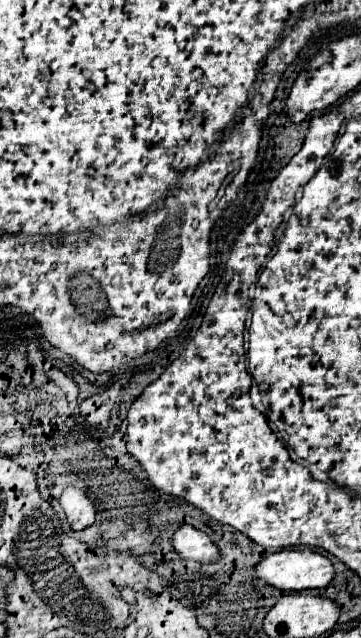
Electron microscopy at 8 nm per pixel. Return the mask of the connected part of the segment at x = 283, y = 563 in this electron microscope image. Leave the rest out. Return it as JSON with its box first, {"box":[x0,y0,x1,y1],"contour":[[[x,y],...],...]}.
{"box":[254,550,334,590],"contour":[[[282,550],[262,558],[254,566],[254,578],[278,588],[278,590],[310,590],[310,588],[326,588],[334,578],[334,564],[328,556],[314,550]]]}

